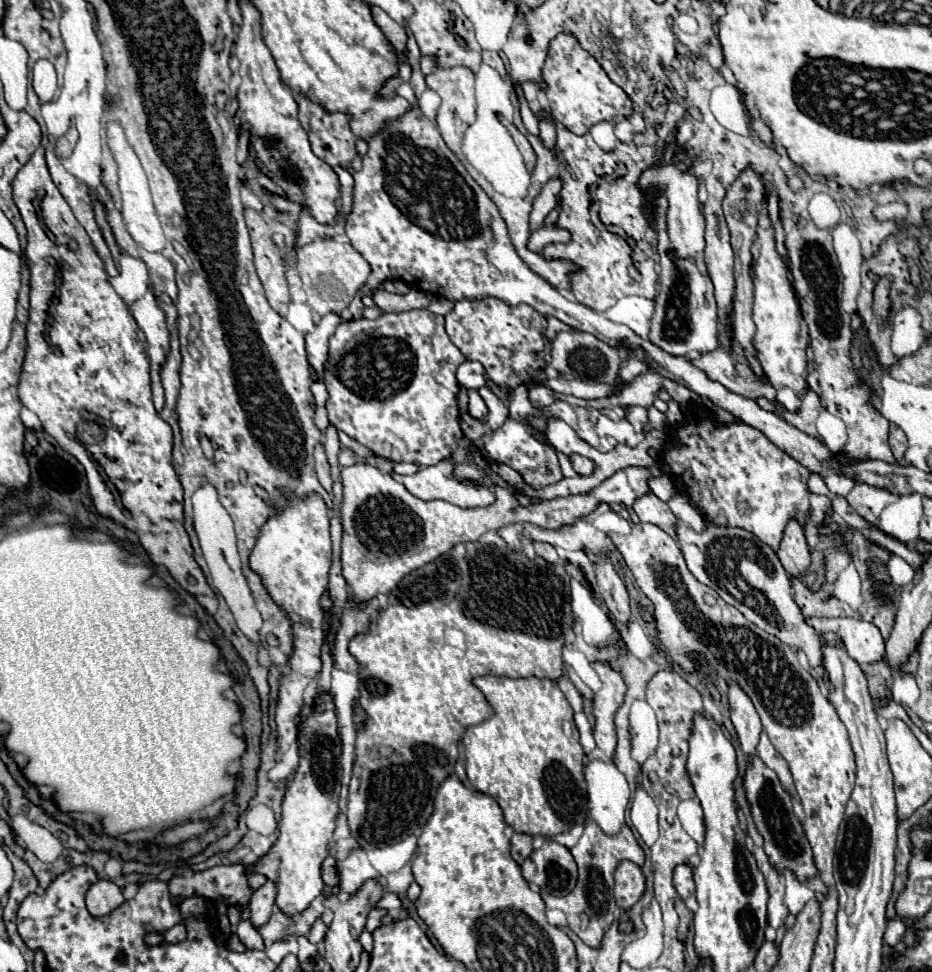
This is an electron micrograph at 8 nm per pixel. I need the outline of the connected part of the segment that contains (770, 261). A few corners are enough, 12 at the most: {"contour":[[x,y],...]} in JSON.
{"contour":[[772,226],[752,246],[756,358],[800,398],[808,344]]}

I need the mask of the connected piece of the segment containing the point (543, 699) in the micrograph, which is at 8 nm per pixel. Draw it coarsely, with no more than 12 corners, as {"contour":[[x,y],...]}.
{"contour":[[478,676],[462,744],[516,832],[588,818],[572,706],[552,680]]}

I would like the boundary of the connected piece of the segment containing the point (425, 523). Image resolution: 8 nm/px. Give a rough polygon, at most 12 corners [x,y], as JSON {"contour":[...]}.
{"contour":[[370,464],[342,468],[342,574],[356,602],[506,524],[558,530],[632,506],[660,464],[528,510],[420,502]]}

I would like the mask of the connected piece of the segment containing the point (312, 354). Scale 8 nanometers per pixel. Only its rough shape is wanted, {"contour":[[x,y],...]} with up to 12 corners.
{"contour":[[326,314],[306,334],[308,362],[322,376],[328,340],[342,322],[340,314]]}

